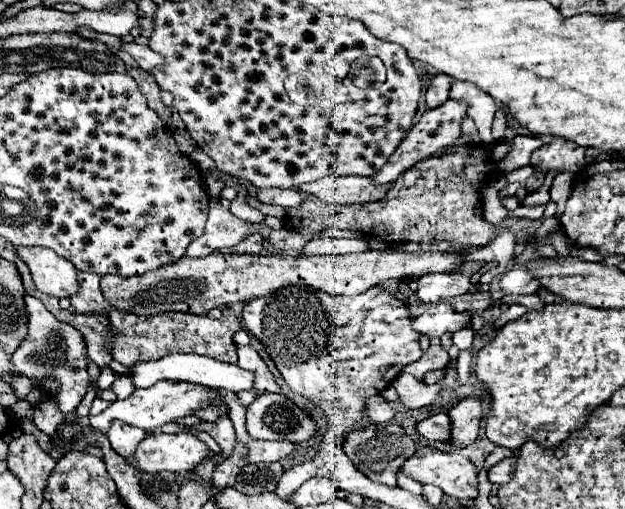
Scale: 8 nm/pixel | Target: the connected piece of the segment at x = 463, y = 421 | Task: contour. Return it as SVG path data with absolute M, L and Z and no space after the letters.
M479 397L463 399L459 405L455 405L449 411L449 417L453 421L453 443L451 445L469 445L477 439L479 425L481 425L483 405Z

